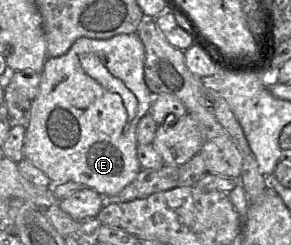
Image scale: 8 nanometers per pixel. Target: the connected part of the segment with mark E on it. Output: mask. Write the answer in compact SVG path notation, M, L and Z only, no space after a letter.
M118 34L109 39L91 39L81 37L77 39L70 49L62 56L48 57L41 72L39 91L32 100L30 119L26 127L26 136L23 146L24 158L31 161L41 169L53 184L63 184L68 181L80 183L92 188L105 199L117 196L139 174L142 167L137 155L137 127L140 119L149 113L154 95L147 87L144 80L145 48L138 34Z

